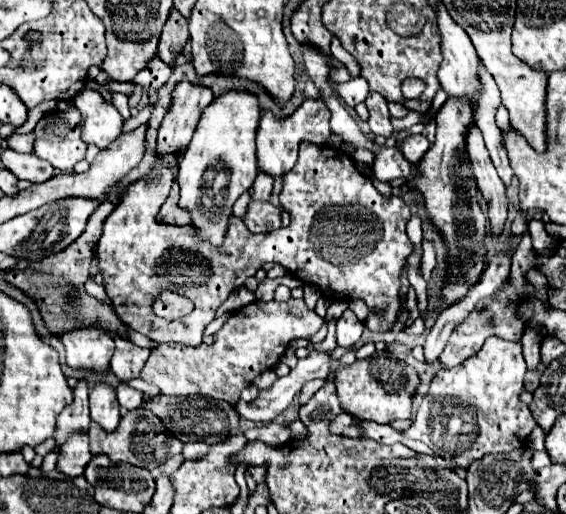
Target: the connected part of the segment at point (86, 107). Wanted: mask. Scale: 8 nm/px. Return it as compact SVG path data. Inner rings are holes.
M83 89L73 103L81 111L81 137L87 145L95 143L105 149L113 139L117 139L117 135L121 135L123 117L113 103L101 97L101 93Z

